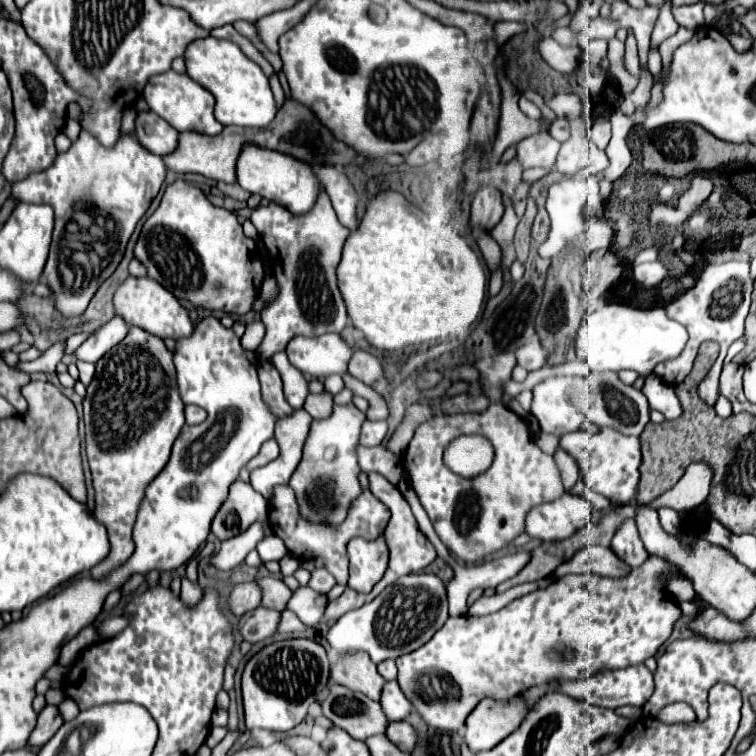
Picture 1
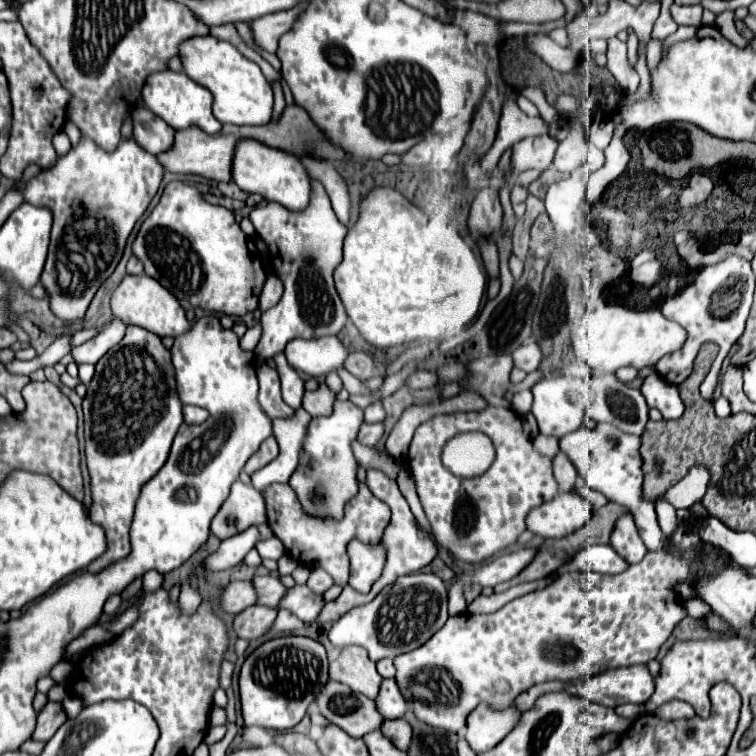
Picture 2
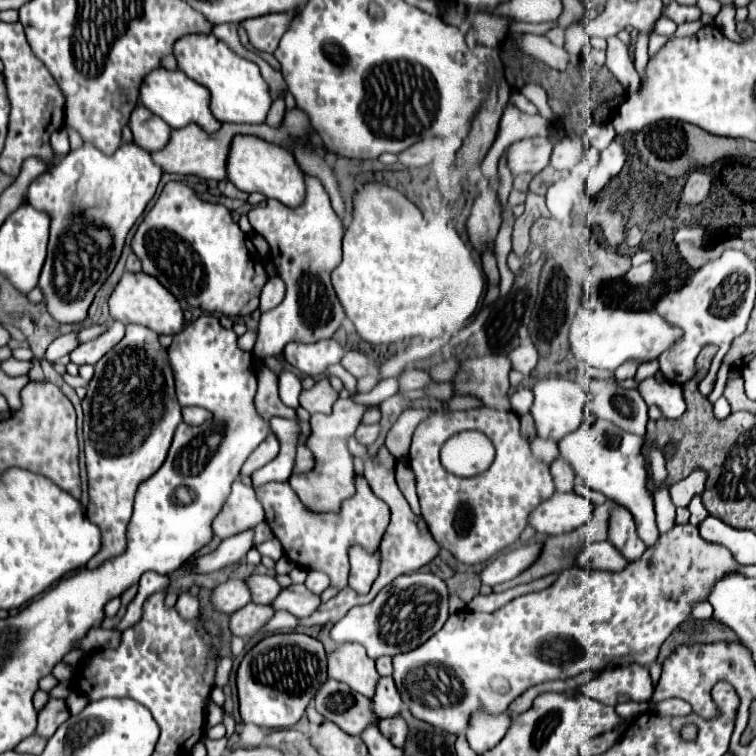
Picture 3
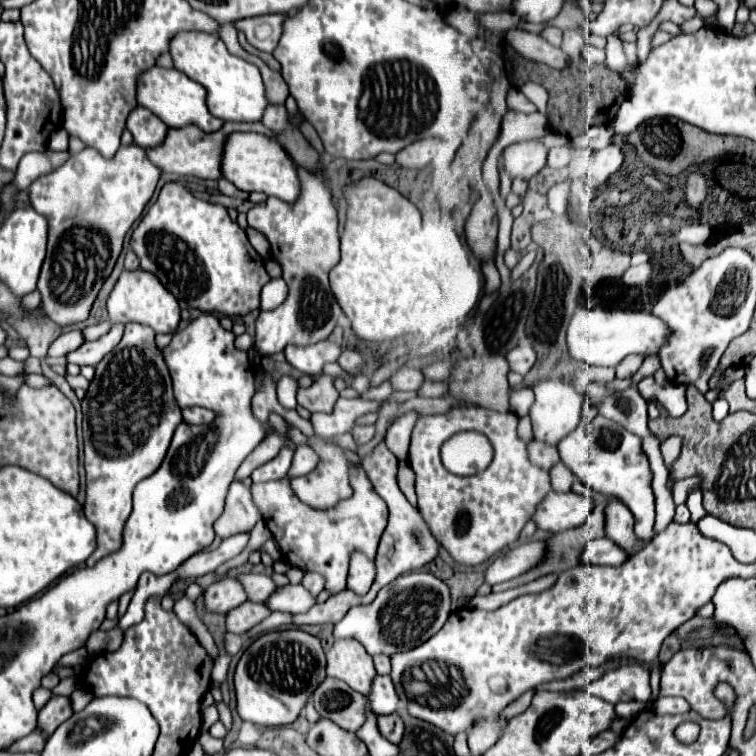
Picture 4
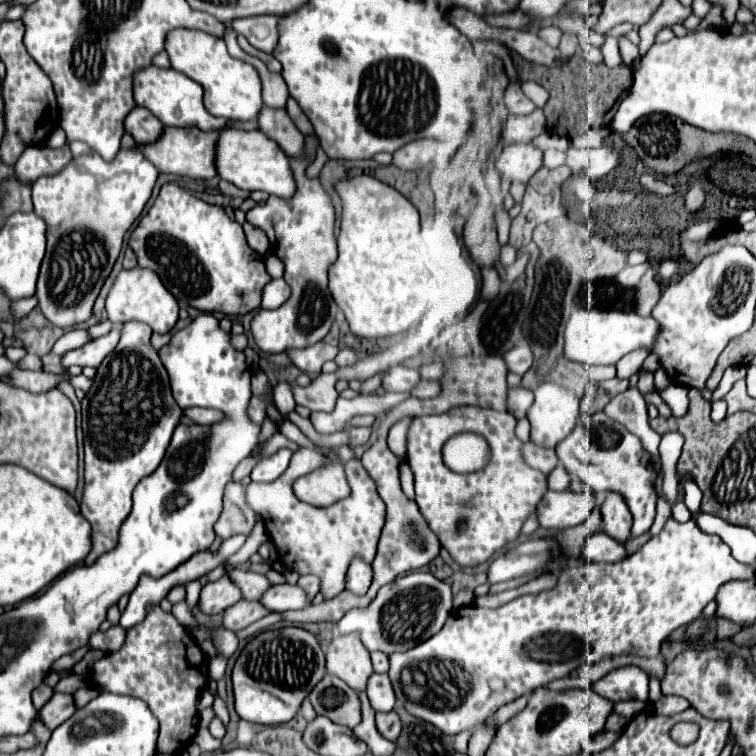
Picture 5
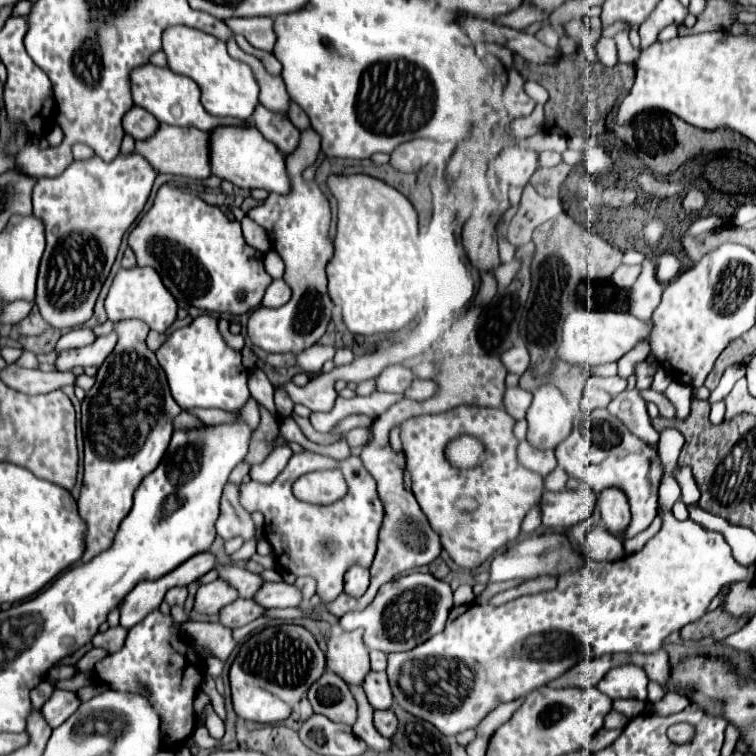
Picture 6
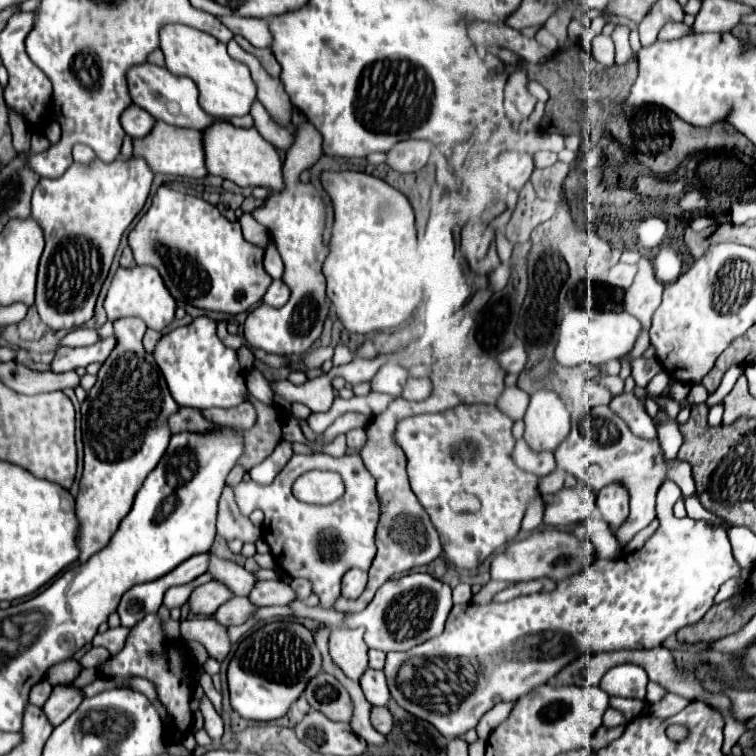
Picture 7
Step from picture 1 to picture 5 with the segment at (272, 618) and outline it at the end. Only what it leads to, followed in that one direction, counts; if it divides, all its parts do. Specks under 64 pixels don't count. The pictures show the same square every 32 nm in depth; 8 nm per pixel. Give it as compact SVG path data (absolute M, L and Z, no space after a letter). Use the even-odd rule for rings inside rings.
M240 600L240 604L234 604L232 608L228 608L228 612L222 612L222 624L224 624L224 628L236 632L236 630L242 630L248 624L260 620L266 614L268 614L268 610L260 602Z

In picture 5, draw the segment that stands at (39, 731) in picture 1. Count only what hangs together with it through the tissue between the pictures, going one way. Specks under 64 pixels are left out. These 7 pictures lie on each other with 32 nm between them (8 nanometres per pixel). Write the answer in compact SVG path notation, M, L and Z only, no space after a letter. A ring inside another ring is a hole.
M54 692L54 696L42 706L42 710L38 714L40 714L42 722L50 730L54 730L62 722L66 722L74 712L76 712L74 696L72 694L64 694L64 692Z

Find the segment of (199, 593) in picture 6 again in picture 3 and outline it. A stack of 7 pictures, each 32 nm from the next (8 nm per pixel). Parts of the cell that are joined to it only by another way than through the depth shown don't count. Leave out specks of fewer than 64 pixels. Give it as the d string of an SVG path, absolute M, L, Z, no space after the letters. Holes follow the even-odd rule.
M228 578L226 582L218 584L212 588L212 596L210 596L210 604L218 610L218 612L226 612L232 614L238 608L246 606L250 602L250 590L242 580L236 578Z

